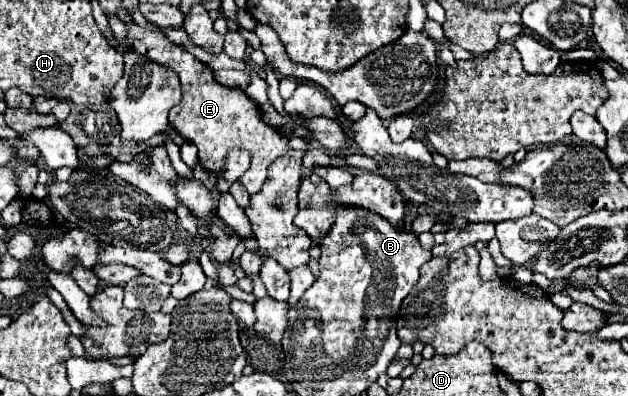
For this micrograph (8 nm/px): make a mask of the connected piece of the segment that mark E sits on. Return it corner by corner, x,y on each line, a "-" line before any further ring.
130,24
128,26
128,44
132,44
132,48
138,54
142,54
142,56
150,58
152,62
156,62
164,68
170,68
178,74
180,84
182,84
182,100
180,100
180,104
176,104
170,110
168,120
170,120
170,126
184,140
196,144
200,166
206,172
210,172
212,176
218,178
224,172
230,150
242,148
242,150
250,152
252,166
238,178
238,182
246,188
246,192
250,196
254,196
266,182
268,166
278,156
284,156
290,150
288,138
284,138
274,126
270,126
262,120
260,106
254,100
250,100
244,90
220,84
214,78
210,66
206,66
204,62
200,62
198,58
194,58
186,50
182,50
178,44
172,44
170,40
166,40
166,36
160,30
148,30
148,28

